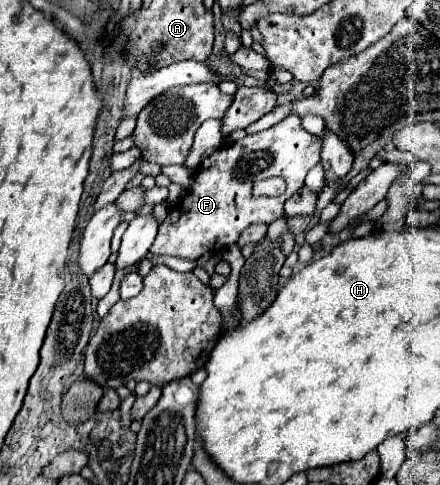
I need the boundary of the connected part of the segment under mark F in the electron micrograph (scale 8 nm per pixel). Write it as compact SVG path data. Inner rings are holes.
M289 115L271 129L247 135L229 147L219 147L199 165L191 191L181 199L181 205L175 205L175 211L167 213L149 251L197 261L209 251L221 251L237 243L241 231L249 225L271 225L285 215L283 203L299 191L307 171L317 165L319 153L321 141L301 127L297 115ZM269 177L283 177L287 183L285 193L279 197L255 197L251 193L253 183Z

